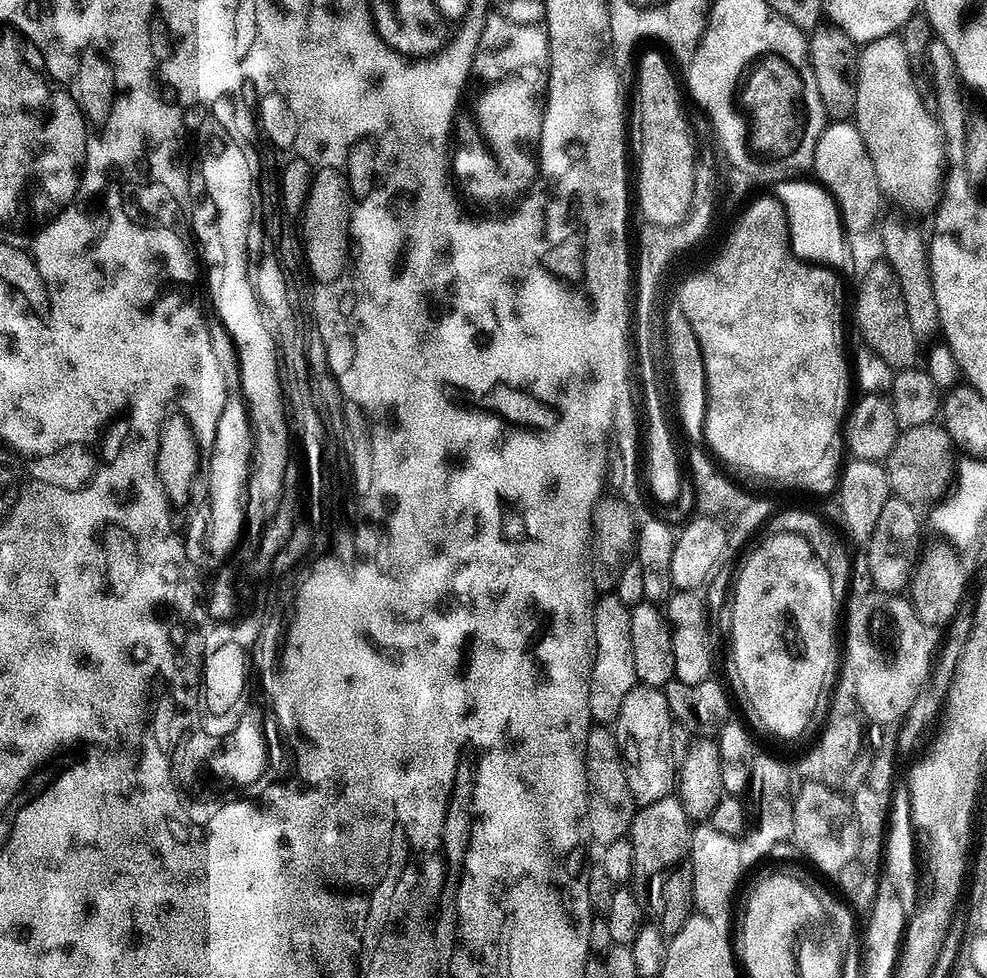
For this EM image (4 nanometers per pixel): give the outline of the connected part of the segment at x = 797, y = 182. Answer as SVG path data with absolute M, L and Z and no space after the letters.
M807 179L784 180L775 185L774 195L788 216L788 233L792 239L792 252L800 260L823 264L837 273L845 274L852 268L849 237L840 222L840 209L827 188L819 183L807 184Z

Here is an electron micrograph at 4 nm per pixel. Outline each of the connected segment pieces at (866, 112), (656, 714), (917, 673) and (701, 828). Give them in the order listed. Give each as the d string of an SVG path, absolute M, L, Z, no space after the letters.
M899 35L883 36L863 45L858 52L856 65L856 85L858 102L854 123L866 142L870 162L874 162L874 174L878 174L878 186L885 197L888 196L904 212L917 212L924 216L935 213L946 181L946 145L944 131L936 121L933 109L924 105L916 80L912 77L914 61L909 56L903 39Z
M637 683L622 701L622 710L614 725L616 741L624 759L626 782L637 805L658 802L673 795L678 784L678 761L674 758L674 721L663 688Z
M875 590L869 593L869 596L858 597L848 608L848 672L852 675L852 692L865 721L873 720L876 726L896 726L907 716L914 698L929 681L934 665L934 648L932 650L932 640L928 637L930 628L918 618L911 599Z
M700 822L692 828L690 850L692 851L692 902L695 911L706 918L714 918L714 922L728 924L730 920L728 915L732 912L732 899L736 896L736 887L739 886L740 875L744 872L746 852L741 841L735 836L714 830L711 822Z

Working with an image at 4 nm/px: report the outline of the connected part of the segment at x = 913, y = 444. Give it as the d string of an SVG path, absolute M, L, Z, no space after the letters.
M933 422L903 429L890 450L886 467L888 486L895 495L917 506L928 503L931 505L933 502L943 501L949 495L954 484L954 473L958 468L958 456L947 428Z

